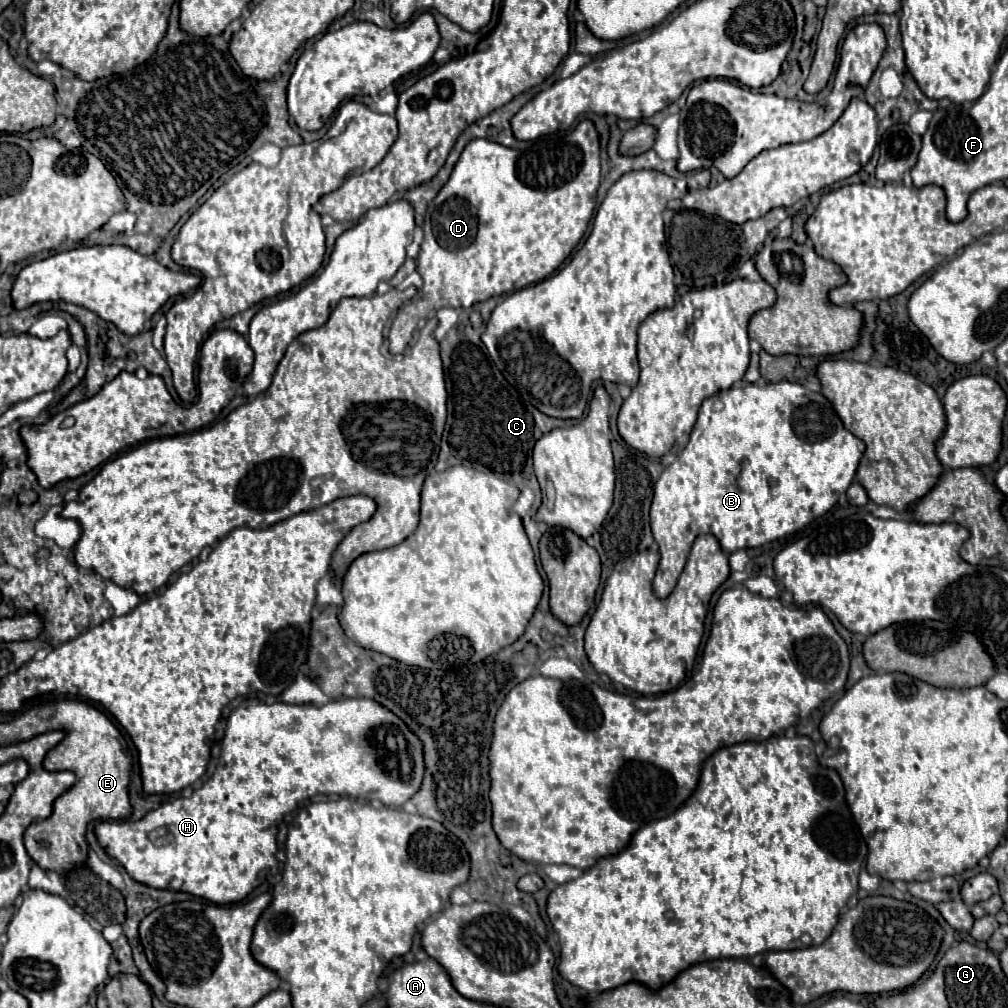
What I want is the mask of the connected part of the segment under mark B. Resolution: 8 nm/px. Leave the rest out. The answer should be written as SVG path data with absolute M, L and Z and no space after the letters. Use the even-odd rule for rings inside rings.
M782 380L782 382L776 382L776 384L766 384L766 386L758 386L758 384L746 384L746 386L740 386L740 388L730 388L726 392L720 392L716 396L710 396L702 402L700 406L700 412L698 412L698 422L690 434L690 442L686 444L686 448L680 452L680 456L676 458L676 462L672 462L660 476L660 480L656 482L654 486L654 500L652 500L652 508L650 508L650 526L652 526L652 534L654 534L654 540L658 542L660 546L660 564L658 564L658 570L656 570L656 576L654 576L654 594L658 598L666 598L672 588L676 586L678 582L678 576L686 564L686 558L688 558L688 552L690 552L690 546L694 542L694 538L698 534L714 534L716 540L720 542L722 550L724 552L736 552L736 550L742 550L742 548L756 548L756 546L762 546L762 544L768 544L772 540L778 540L782 536L788 536L788 534L794 534L798 530L802 530L804 526L808 526L812 520L816 520L818 516L826 514L836 502L838 498L848 490L848 486L852 484L852 478L856 474L856 468L858 468L858 462L864 454L864 442L860 438L856 438L852 432L848 432L838 414L834 412L832 404L820 394L820 392L812 392L808 388L804 388L802 384L794 384L794 382L788 382L788 380ZM770 478L776 478L778 484L776 486L770 486L768 480Z

